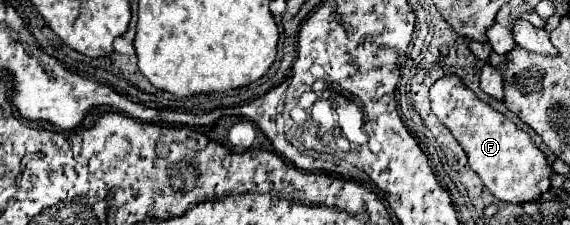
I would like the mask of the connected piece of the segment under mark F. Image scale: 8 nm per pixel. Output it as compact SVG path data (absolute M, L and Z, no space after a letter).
M447 74L439 78L431 86L429 96L435 116L451 130L451 134L467 152L469 166L499 200L513 204L533 202L549 190L549 176L553 170L533 138L515 126L515 122L511 122L505 114L479 100L475 92L471 92L471 88L459 80L459 76Z

